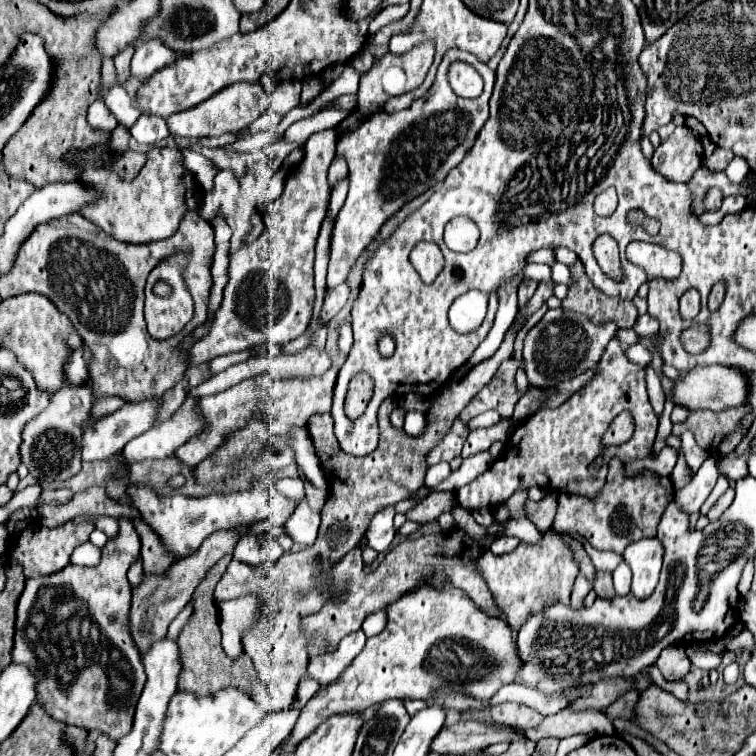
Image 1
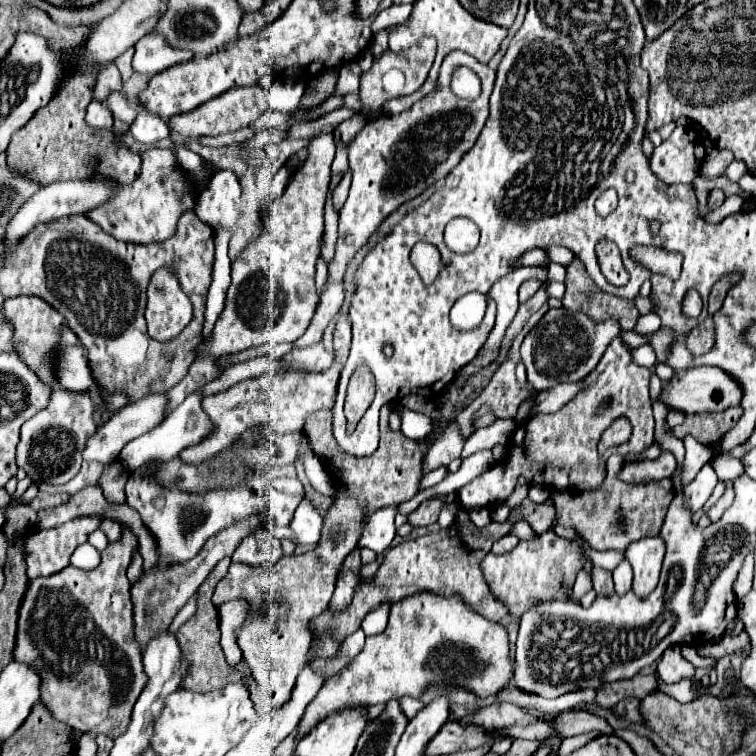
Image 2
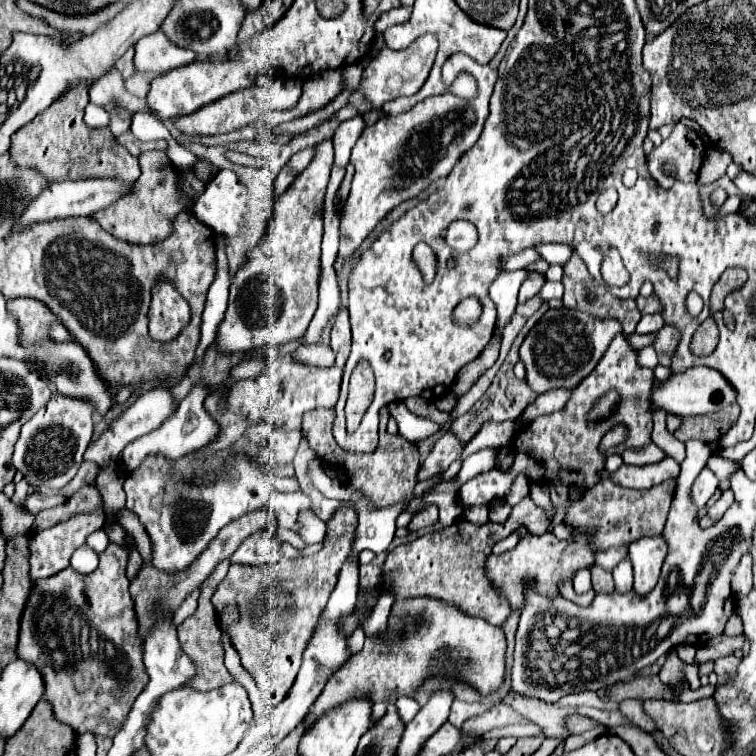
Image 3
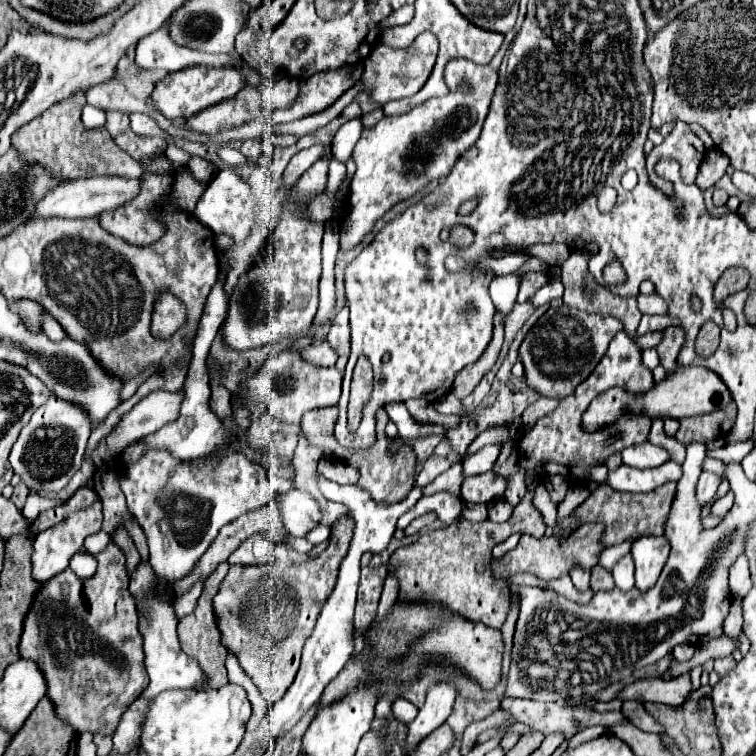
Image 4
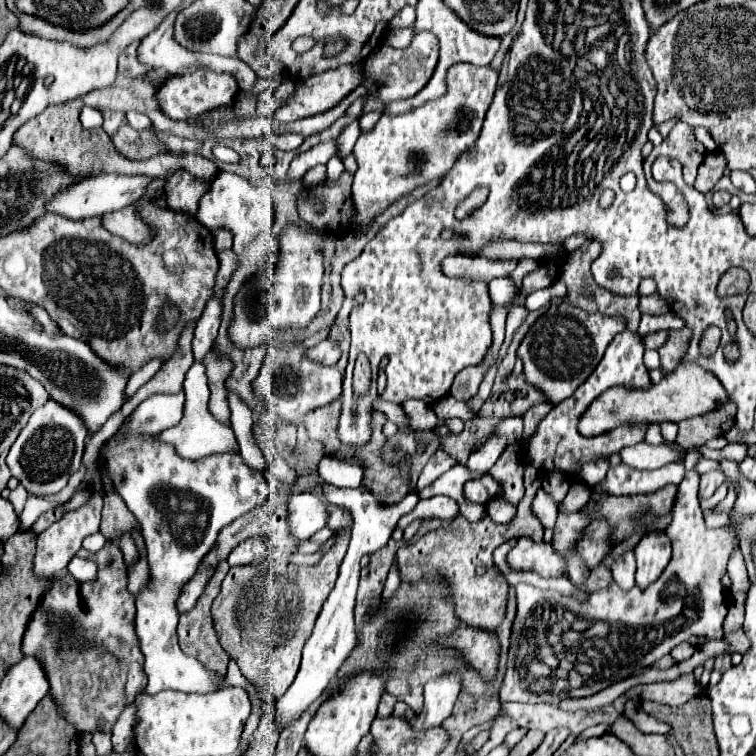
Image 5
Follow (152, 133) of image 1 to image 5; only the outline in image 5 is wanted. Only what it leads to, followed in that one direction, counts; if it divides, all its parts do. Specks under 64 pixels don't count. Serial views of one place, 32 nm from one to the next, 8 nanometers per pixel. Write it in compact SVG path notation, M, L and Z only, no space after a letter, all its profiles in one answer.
M126 112L126 120L132 128L136 128L138 132L148 132L148 128L152 128L152 122L148 116L140 114L140 112Z

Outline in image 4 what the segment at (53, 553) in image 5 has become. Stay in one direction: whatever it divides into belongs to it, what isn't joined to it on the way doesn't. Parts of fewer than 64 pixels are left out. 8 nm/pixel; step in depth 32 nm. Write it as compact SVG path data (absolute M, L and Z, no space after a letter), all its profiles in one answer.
M96 500L94 506L80 510L80 512L70 513L64 522L60 522L44 532L40 532L34 538L34 556L32 556L32 576L36 576L40 582L46 582L54 576L58 576L60 572L64 572L68 568L70 558L82 548L82 542L86 536L98 532L102 526L102 502Z

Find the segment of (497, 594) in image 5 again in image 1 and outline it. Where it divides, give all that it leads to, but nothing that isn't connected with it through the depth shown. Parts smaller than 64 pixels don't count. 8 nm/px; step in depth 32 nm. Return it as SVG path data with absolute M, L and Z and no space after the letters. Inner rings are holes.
M548 496L548 498L542 500L542 502L526 500L524 510L526 510L526 518L528 518L530 522L534 522L534 526L536 526L540 532L546 532L546 530L552 526L554 516L556 516L556 500L554 500L552 496ZM494 522L492 526L486 528L486 538L476 540L466 530L454 526L448 532L440 530L440 532L428 534L428 536L420 536L416 540L404 540L396 548L388 550L388 554L384 556L384 560L380 562L376 572L370 572L370 574L366 574L362 570L362 560L358 558L358 548L350 550L342 558L342 562L332 566L332 570L328 572L334 592L340 588L340 582L348 582L348 598L344 598L344 602L340 602L340 606L332 606L332 602L334 602L334 594L332 594L328 604L318 614L312 614L302 620L302 630L310 638L308 654L316 656L316 654L326 652L326 640L340 642L344 636L352 634L354 630L360 630L364 618L368 614L372 614L372 610L380 610L380 606L388 606L388 604L396 602L400 596L404 596L424 584L444 586L444 582L448 582L450 586L460 588L482 612L486 612L488 616L494 616L494 618L502 618L502 610L496 606L484 578L480 576L480 572L476 568L476 560L490 548L494 538L502 530L504 528L498 522Z

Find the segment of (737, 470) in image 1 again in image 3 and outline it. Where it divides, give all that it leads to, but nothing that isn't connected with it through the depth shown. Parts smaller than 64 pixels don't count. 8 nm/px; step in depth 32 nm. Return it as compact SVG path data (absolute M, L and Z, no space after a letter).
M710 456L708 462L706 462L706 468L710 468L718 476L720 482L728 482L732 472L738 468L738 464L732 462L732 460L722 460L718 456Z

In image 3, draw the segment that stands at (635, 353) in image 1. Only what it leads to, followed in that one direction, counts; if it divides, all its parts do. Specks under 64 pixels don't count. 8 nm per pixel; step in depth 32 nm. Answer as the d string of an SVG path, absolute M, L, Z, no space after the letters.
M652 346L638 350L638 358L640 358L640 364L646 368L656 368L656 364L658 364L658 356Z

